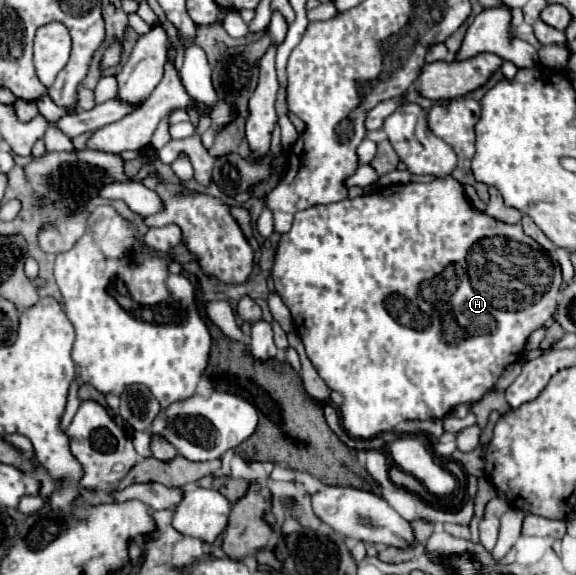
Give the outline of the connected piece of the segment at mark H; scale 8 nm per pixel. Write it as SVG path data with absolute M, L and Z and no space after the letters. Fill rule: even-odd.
M450 175L438 177L430 183L406 183L406 185L382 187L382 189L376 189L374 193L368 193L356 199L342 199L338 203L314 205L310 209L298 211L294 217L292 229L284 233L280 239L278 255L272 267L276 291L280 293L282 301L292 313L292 321L298 335L302 337L306 355L316 367L318 375L324 379L324 383L344 397L344 403L340 405L342 425L348 431L348 435L356 439L372 439L378 433L392 431L400 421L442 419L444 415L454 411L454 407L462 403L476 403L478 399L482 399L494 387L504 367L520 359L520 355L524 353L528 335L552 319L552 313L556 309L556 295L560 287L560 279L556 279L554 273L556 273L556 267L550 261L550 257L546 257L546 253L534 239L524 235L520 225L508 225L482 211L476 211L468 203L462 185ZM474 243L476 243L476 281L472 281L472 275L470 275L472 273L470 255L472 255ZM446 267L448 267L448 277L440 279L440 285L438 285L436 277L442 271L446 271Z

